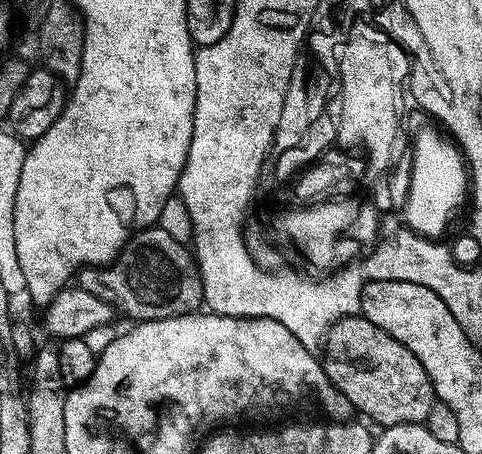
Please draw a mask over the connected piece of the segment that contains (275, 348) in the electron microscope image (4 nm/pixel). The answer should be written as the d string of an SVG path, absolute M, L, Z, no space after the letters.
M191 313L189 315L177 315L167 319L148 319L133 324L131 331L123 330L114 340L108 349L104 349L102 355L97 356L94 372L88 381L80 386L67 390L66 399L194 399L194 411L218 411L218 419L214 419L214 428L221 428L223 425L234 425L237 419L247 419L250 425L274 425L279 421L286 421L289 415L297 411L306 411L309 407L319 407L325 418L330 421L346 421L355 414L354 406L334 388L326 376L326 370L321 365L319 356L311 351L297 339L292 332L284 325L280 325L274 319L237 319L227 315L216 315L213 313Z

